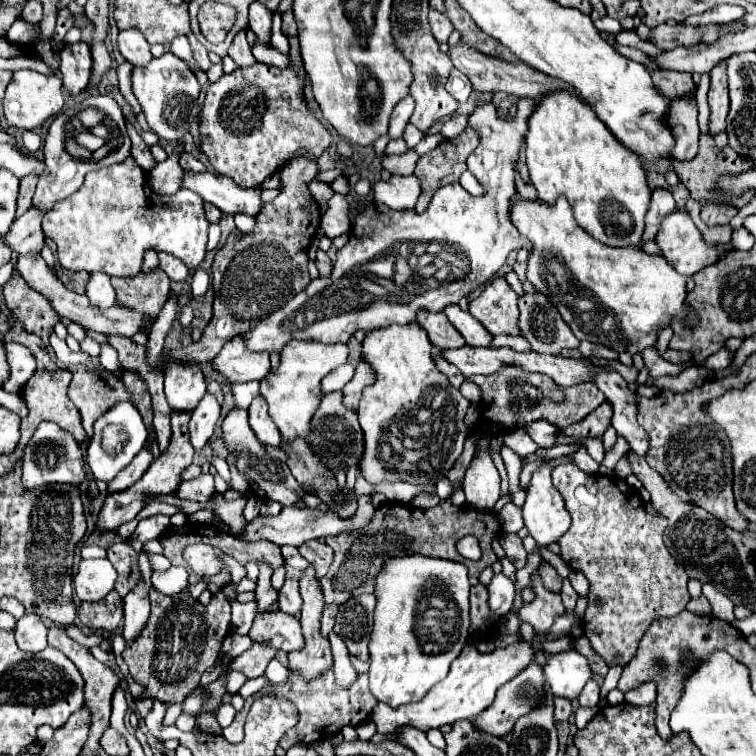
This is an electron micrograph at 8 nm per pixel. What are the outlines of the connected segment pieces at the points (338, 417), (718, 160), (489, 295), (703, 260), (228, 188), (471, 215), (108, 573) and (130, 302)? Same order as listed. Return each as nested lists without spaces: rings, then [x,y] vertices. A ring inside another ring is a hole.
[[[330,392],[322,398],[318,410],[310,420],[310,432],[306,436],[306,440],[310,440],[314,454],[330,470],[332,476],[336,476],[338,470],[348,472],[354,468],[360,472],[360,460],[364,456],[364,432],[358,422],[358,412],[350,410],[342,402],[342,398],[344,398],[342,392]]]
[[[700,134],[700,150],[698,156],[692,162],[676,162],[674,160],[676,174],[680,176],[680,182],[690,190],[692,198],[712,198],[716,178],[720,174],[732,172],[744,172],[750,170],[752,164],[736,154],[734,150],[726,148],[716,148],[714,138],[710,134]]]
[[[498,276],[490,282],[472,302],[470,314],[490,332],[490,334],[510,334],[522,336],[518,326],[518,300],[516,292],[508,286],[508,282]]]
[[[674,212],[662,222],[656,244],[668,264],[684,276],[694,276],[704,266],[720,260],[732,248],[730,244],[718,248],[708,246],[692,218],[684,212]]]
[[[184,170],[180,188],[188,188],[196,194],[200,194],[206,202],[214,204],[226,214],[238,214],[246,212],[250,216],[256,216],[260,212],[262,200],[260,200],[260,188],[256,190],[240,190],[230,178],[216,176],[212,172],[192,172]]]
[[[522,98],[518,102],[518,114],[506,122],[498,118],[494,104],[486,104],[476,108],[468,116],[468,124],[478,132],[480,142],[478,148],[468,156],[468,170],[477,178],[484,188],[480,198],[470,196],[460,184],[442,186],[434,198],[430,200],[424,214],[414,210],[388,210],[388,206],[380,206],[376,202],[368,202],[364,212],[356,218],[350,230],[350,242],[338,250],[338,260],[334,264],[330,278],[312,280],[306,290],[296,294],[284,308],[264,318],[256,328],[240,334],[246,348],[250,352],[282,352],[282,348],[290,340],[308,340],[308,342],[348,342],[348,338],[356,330],[374,330],[390,324],[408,324],[416,320],[416,310],[426,308],[432,312],[444,310],[448,304],[458,304],[460,298],[468,296],[484,282],[488,282],[500,266],[506,262],[510,250],[530,248],[528,240],[524,240],[518,230],[510,222],[510,202],[516,196],[514,188],[514,162],[518,160],[518,150],[522,138],[526,136],[526,122],[532,114],[536,102]],[[380,266],[392,266],[392,274],[382,274]]]
[[[106,558],[82,560],[74,578],[74,590],[82,602],[96,602],[114,590],[114,582],[116,570]]]
[[[154,268],[152,272],[142,270],[128,278],[114,276],[112,286],[118,294],[118,306],[128,306],[142,314],[154,314],[154,318],[170,294],[170,278],[162,268]]]

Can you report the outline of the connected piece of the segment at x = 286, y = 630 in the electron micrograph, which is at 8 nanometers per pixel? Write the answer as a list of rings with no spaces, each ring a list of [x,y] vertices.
[[[264,612],[260,614],[252,628],[250,628],[252,640],[266,640],[274,648],[284,652],[294,652],[304,648],[304,638],[300,632],[300,622],[284,612]]]

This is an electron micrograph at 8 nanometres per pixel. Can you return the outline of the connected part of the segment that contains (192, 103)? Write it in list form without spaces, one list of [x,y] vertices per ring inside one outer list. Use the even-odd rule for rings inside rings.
[[[166,52],[160,58],[152,58],[146,66],[134,68],[132,90],[142,106],[150,130],[160,138],[168,142],[180,142],[184,134],[190,132],[190,122],[200,112],[200,82],[178,56]]]

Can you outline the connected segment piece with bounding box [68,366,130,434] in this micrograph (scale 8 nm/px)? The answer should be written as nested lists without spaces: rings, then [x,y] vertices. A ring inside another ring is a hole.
[[[68,366],[68,370],[72,372],[68,398],[80,410],[86,434],[92,434],[92,422],[108,410],[112,402],[118,402],[120,398],[130,400],[122,380],[108,374],[102,366],[94,366],[94,370],[88,370],[88,366]]]

